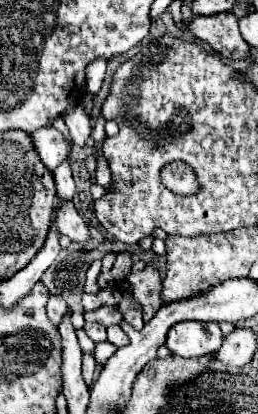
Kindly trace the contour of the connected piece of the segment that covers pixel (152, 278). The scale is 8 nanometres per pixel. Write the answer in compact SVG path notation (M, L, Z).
M146 264L144 270L128 274L124 282L126 282L126 286L128 286L132 298L142 304L144 322L150 322L152 316L154 316L154 314L158 312L158 308L162 306L162 300L160 300L162 278L160 278L158 270L156 270L152 264Z

